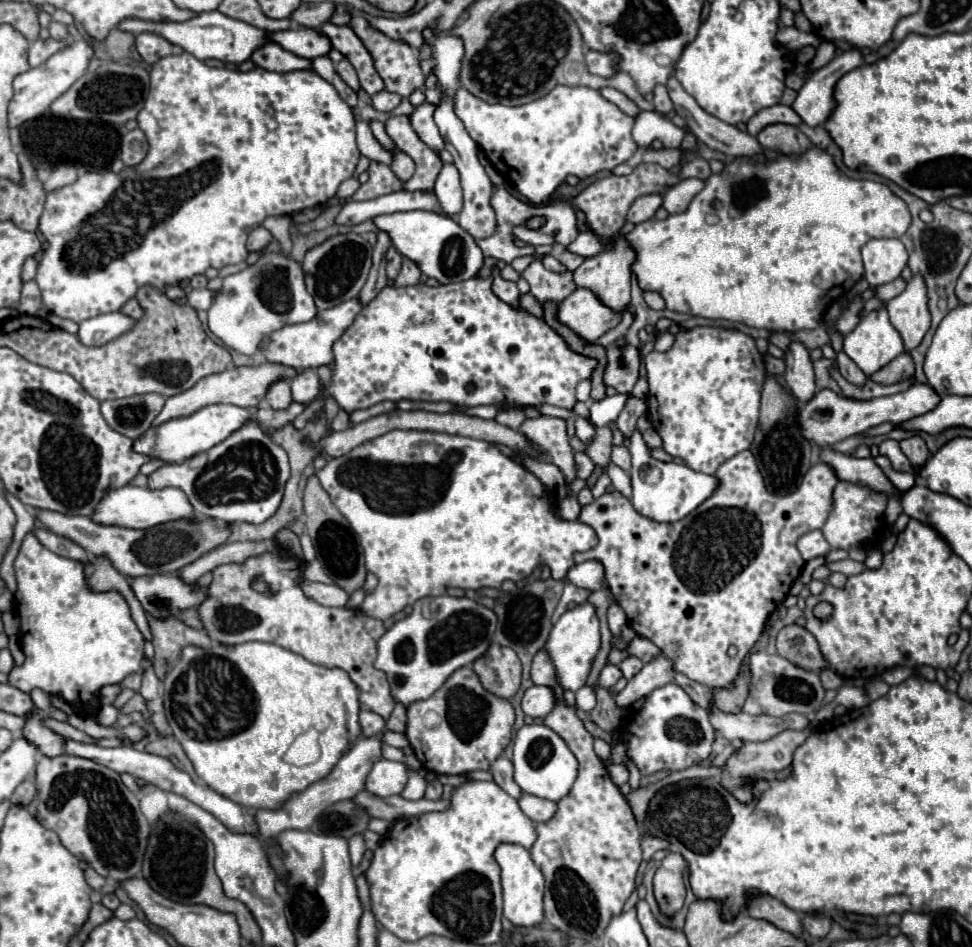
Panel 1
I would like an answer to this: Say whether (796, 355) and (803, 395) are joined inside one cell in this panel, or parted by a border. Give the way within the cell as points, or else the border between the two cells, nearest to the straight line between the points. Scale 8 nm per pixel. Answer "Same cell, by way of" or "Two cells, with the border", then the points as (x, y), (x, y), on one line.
Same cell, by way of (808, 378)

